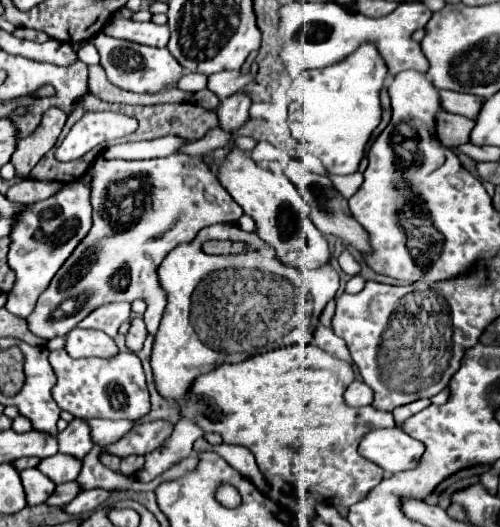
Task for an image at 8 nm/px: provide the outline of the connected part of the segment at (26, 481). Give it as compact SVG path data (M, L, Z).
M36 468L22 470L20 476L22 476L22 484L24 484L24 490L26 490L26 500L28 500L30 506L46 502L56 488L56 484Z

